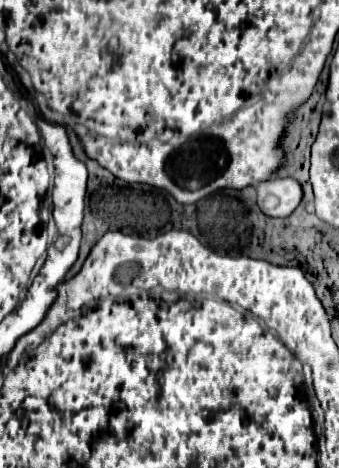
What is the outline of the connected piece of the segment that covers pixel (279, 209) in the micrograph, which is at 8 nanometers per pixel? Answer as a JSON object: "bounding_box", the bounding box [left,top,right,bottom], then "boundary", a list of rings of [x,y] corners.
{"bounding_box":[256,178,302,218],"boundary":[[[276,178],[256,184],[256,204],[266,216],[286,218],[300,204],[302,190],[300,184],[292,178]]]}

